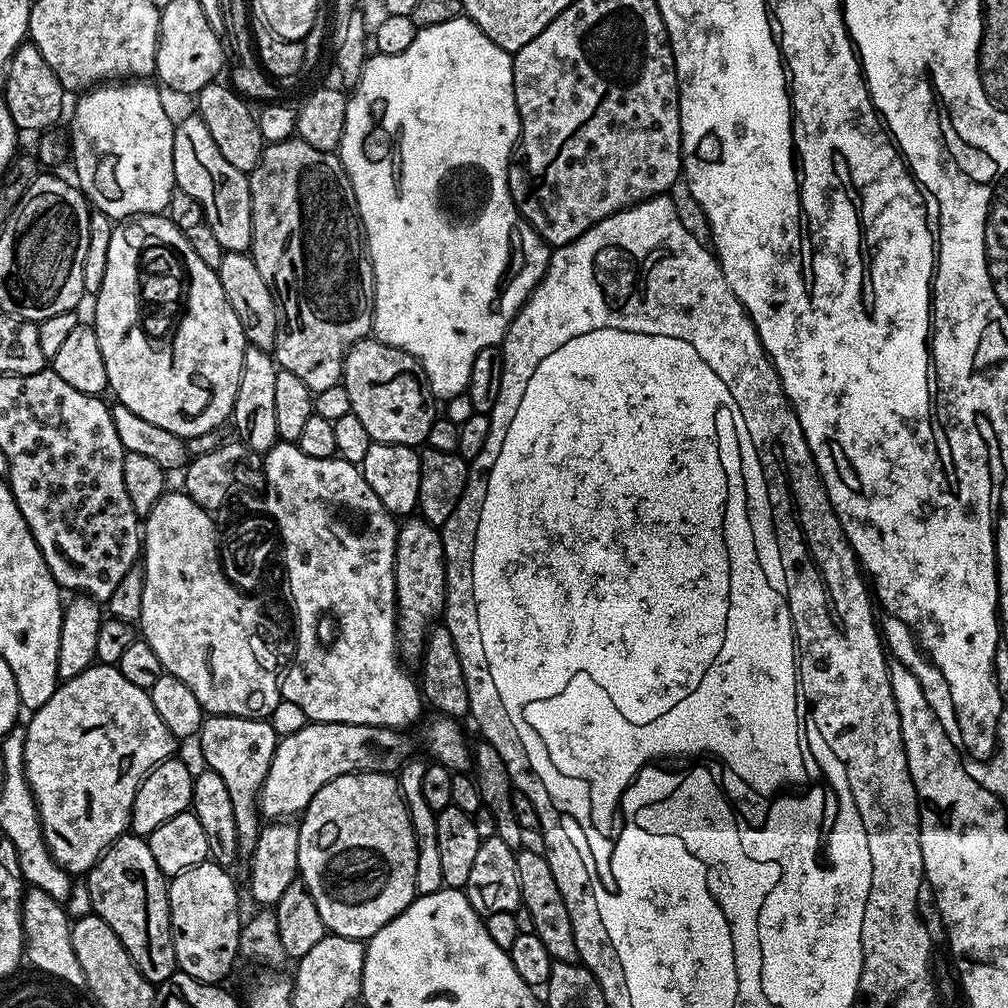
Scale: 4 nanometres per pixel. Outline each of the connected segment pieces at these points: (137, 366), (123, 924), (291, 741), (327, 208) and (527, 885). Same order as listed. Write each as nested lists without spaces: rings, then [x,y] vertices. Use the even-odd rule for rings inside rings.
[[[167,215],[134,216],[117,223],[112,229],[110,238],[110,254],[106,266],[106,278],[102,286],[94,293],[96,300],[96,320],[94,327],[98,334],[98,346],[102,346],[102,362],[106,362],[106,378],[110,392],[122,406],[134,410],[138,418],[146,418],[154,426],[162,426],[162,430],[170,430],[170,434],[181,438],[188,436],[204,436],[212,432],[223,420],[227,421],[232,414],[232,407],[238,394],[238,382],[242,378],[242,354],[246,347],[242,322],[238,322],[238,314],[234,314],[234,306],[226,302],[226,290],[222,290],[222,282],[215,268],[206,266],[198,254],[194,254],[194,246],[186,242],[182,230],[174,226]]]
[[[131,834],[118,837],[87,873],[86,883],[90,890],[92,912],[101,916],[106,926],[118,934],[134,966],[138,966],[153,986],[165,984],[178,970],[168,909],[169,881],[158,870],[147,839]]]
[[[309,722],[298,734],[279,737],[270,770],[260,788],[258,807],[269,821],[292,818],[303,813],[308,803],[326,782],[351,772],[395,773],[405,763],[401,733],[378,724]]]
[[[298,138],[265,147],[255,170],[247,173],[252,207],[250,254],[272,287],[280,314],[274,359],[281,369],[298,374],[314,394],[341,383],[344,355],[372,332],[376,283],[368,261],[364,225],[356,209],[350,178],[336,152],[314,150]]]
[[[521,847],[516,852],[521,905],[530,910],[536,936],[542,938],[542,943],[546,950],[550,950],[553,961],[561,960],[575,964],[579,961],[580,955],[574,942],[574,926],[570,926],[570,910],[566,910],[566,898],[562,898],[562,890],[558,890],[558,882],[554,882],[554,870],[550,870],[547,855],[543,851],[535,852],[528,847]]]

